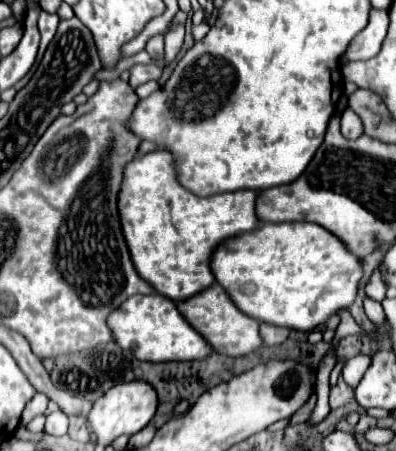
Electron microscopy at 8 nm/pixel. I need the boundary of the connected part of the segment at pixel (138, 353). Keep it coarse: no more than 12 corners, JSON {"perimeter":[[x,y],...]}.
{"perimeter":[[161,294],[131,296],[107,324],[137,360],[213,352]]}

